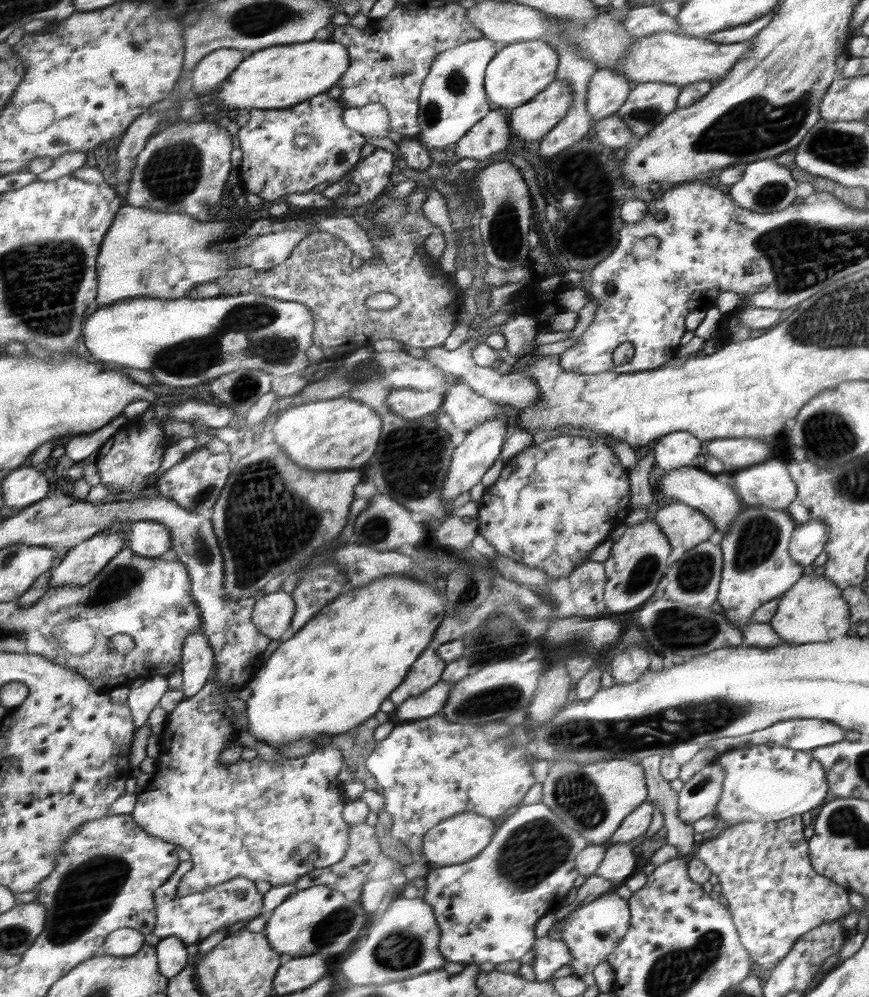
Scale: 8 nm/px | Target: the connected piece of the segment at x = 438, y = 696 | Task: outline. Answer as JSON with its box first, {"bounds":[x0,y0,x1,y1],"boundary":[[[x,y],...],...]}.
{"bounds":[396,680,452,722],"boundary":[[[441,680],[431,686],[427,692],[409,698],[402,705],[396,706],[398,722],[428,718],[440,713],[443,704],[448,700],[452,684],[451,681]]]}

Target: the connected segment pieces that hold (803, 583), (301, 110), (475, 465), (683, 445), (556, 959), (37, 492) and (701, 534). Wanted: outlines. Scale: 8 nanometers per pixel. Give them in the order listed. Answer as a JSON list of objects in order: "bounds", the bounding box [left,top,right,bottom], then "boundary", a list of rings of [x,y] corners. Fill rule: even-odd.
[{"bounds":[768,572,851,645],"boundary":[[[810,572],[800,577],[784,594],[778,603],[776,614],[768,621],[774,633],[786,643],[798,645],[810,642],[826,642],[846,637],[850,626],[851,609],[842,597],[843,590],[825,576]]]},{"bounds":[239,94,364,200],"boundary":[[[318,94],[310,101],[280,110],[250,109],[250,120],[239,131],[243,162],[240,165],[241,189],[248,193],[257,194],[263,200],[280,200],[289,194],[305,193],[322,182],[334,183],[342,180],[352,166],[360,160],[360,150],[364,146],[364,136],[360,131],[352,130],[343,122],[342,106],[338,98],[330,98],[327,94]],[[307,134],[312,139],[306,147],[300,148],[294,144],[294,137]]]},{"bounds":[442,418,510,501],"boundary":[[[509,418],[488,420],[468,433],[462,444],[454,449],[450,466],[443,482],[444,486],[442,486],[442,499],[444,501],[456,499],[460,497],[462,492],[468,493],[472,486],[476,486],[482,480],[482,476],[496,462],[496,458],[498,458],[498,454],[502,450],[502,444],[504,444],[504,438],[506,438],[506,428],[510,428],[508,427],[508,422],[510,422]]]},{"bounds":[650,431,700,470],"boundary":[[[687,431],[668,433],[650,447],[655,456],[654,464],[664,469],[676,470],[688,466],[700,454],[700,439]]]},{"bounds":[530,936,572,981],"boundary":[[[547,936],[535,942],[533,961],[530,964],[536,974],[536,981],[547,981],[558,969],[571,961],[572,955],[568,947],[560,939],[551,939]]]},{"bounds":[3,466,50,510],"boundary":[[[28,466],[12,472],[3,486],[6,504],[23,510],[48,498],[50,480],[44,474],[44,469],[45,466],[42,466],[42,470]]]},{"bounds":[652,501,716,549],"boundary":[[[679,501],[662,505],[652,520],[667,535],[672,548],[694,549],[716,531],[706,514]]]}]

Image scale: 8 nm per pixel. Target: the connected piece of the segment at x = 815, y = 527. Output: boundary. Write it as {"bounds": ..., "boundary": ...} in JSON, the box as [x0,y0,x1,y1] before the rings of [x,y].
{"bounds":[790,519,830,566],"boundary":[[[821,519],[797,525],[790,542],[790,555],[796,562],[802,566],[813,564],[814,558],[825,548],[826,540],[830,540],[826,525]]]}

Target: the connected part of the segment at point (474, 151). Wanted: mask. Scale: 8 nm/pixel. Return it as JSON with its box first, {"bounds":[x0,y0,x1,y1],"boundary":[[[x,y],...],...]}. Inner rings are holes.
{"bounds":[454,110,511,161],"boundary":[[[491,110],[460,141],[455,142],[454,152],[461,159],[475,161],[484,161],[494,155],[497,158],[498,152],[504,152],[510,144],[511,131],[508,113],[502,116],[502,112]]]}

